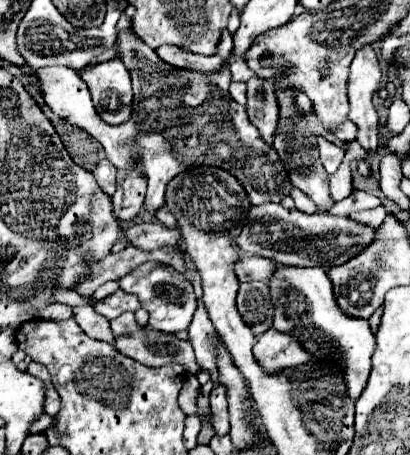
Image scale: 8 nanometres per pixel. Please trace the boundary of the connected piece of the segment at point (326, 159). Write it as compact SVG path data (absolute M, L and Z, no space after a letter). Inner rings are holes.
M317 137L317 143L319 143L319 153L321 153L321 161L323 161L323 167L325 171L331 175L339 169L343 157L345 157L345 149L341 149L339 145L335 143L329 143L325 137Z

